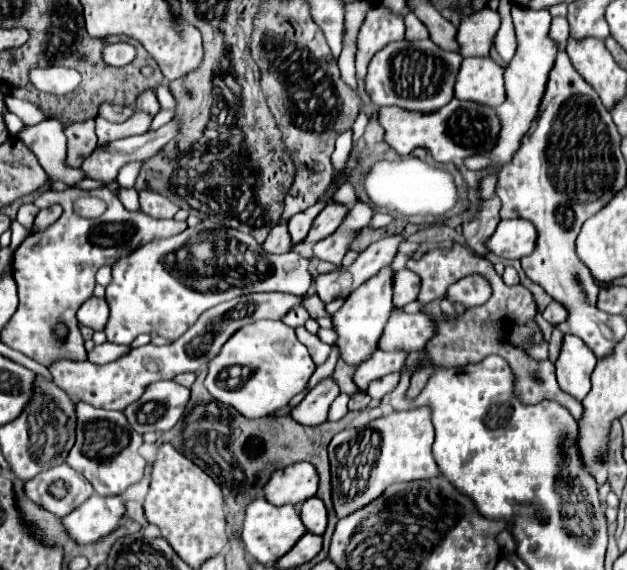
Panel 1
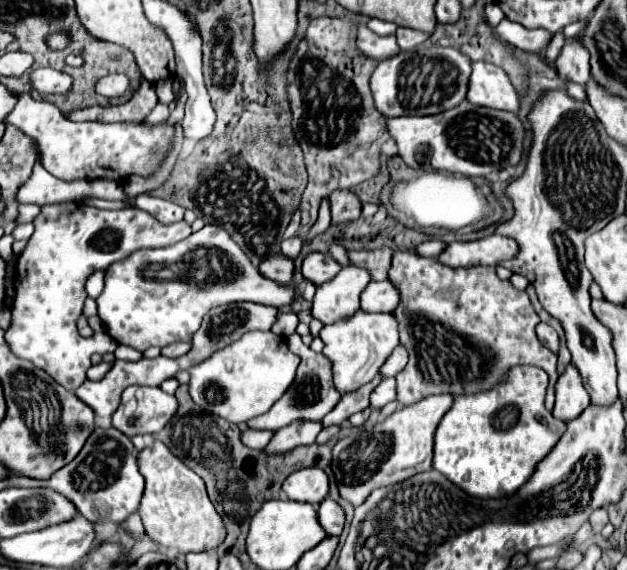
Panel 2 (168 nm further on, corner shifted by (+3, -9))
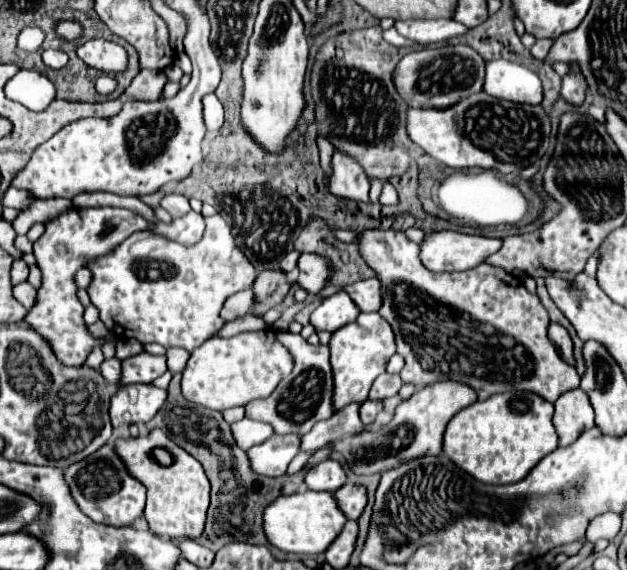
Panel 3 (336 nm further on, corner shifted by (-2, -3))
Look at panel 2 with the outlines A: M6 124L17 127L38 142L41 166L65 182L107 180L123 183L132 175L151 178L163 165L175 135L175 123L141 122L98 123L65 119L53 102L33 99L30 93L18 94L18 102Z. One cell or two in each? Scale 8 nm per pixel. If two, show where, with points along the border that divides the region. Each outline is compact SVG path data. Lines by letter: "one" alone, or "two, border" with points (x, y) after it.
A: one

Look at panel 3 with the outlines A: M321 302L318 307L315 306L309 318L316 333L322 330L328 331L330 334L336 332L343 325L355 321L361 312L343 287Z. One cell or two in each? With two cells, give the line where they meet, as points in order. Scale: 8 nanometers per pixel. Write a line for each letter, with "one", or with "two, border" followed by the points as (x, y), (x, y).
A: one

